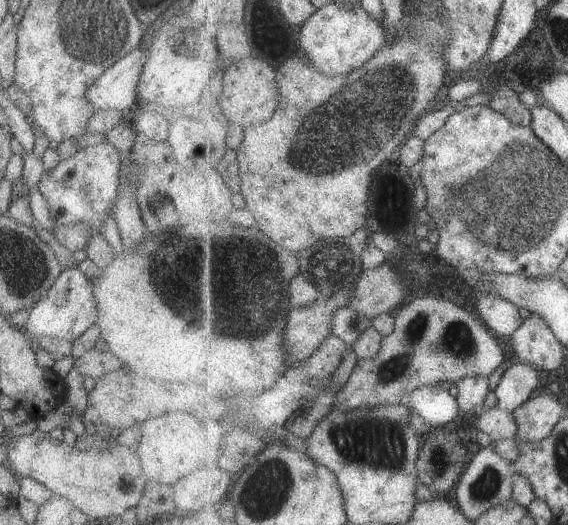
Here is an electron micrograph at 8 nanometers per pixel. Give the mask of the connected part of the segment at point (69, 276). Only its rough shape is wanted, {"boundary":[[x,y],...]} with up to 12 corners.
{"boundary":[[55,277],[29,310],[29,337],[73,342],[97,320],[91,279]]}

